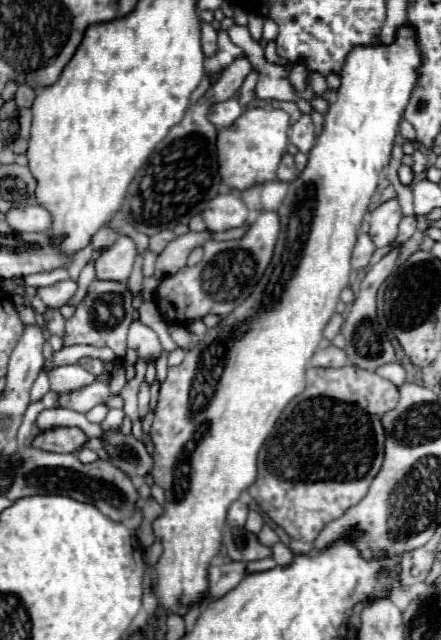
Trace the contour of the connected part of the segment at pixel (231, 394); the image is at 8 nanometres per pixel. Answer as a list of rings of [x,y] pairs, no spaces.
[[[409,22],[397,28],[391,44],[355,46],[347,54],[337,100],[325,114],[323,132],[309,152],[305,170],[289,184],[287,196],[277,210],[281,234],[269,268],[251,296],[221,318],[215,328],[209,328],[207,334],[191,346],[179,366],[167,370],[149,436],[155,446],[155,468],[151,476],[155,484],[165,490],[165,510],[153,522],[155,536],[163,544],[163,554],[155,564],[155,596],[159,606],[173,614],[185,618],[187,612],[199,606],[207,596],[207,568],[221,550],[227,510],[241,492],[257,480],[257,454],[281,416],[281,410],[285,410],[293,396],[305,390],[307,360],[311,360],[323,340],[323,328],[335,314],[341,290],[349,286],[351,252],[357,232],[369,208],[369,200],[377,190],[379,172],[389,164],[399,122],[421,76],[419,68],[421,52],[417,50],[417,32]]]

